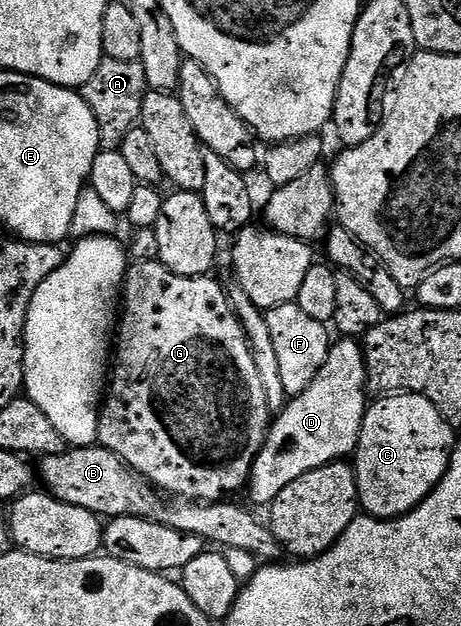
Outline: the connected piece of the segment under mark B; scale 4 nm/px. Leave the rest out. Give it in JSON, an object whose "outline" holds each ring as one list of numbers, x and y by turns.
{"outline":[[71,447,60,455,42,456,40,463,43,464,37,467,37,475,38,478,39,475,43,478,42,486,56,499,69,505,89,509,100,517,136,515,142,519,152,519,154,523,163,523,166,527,193,533,208,544,220,548,232,547,235,551,256,555,263,559,259,561,275,561,280,558,281,548,275,534,253,512,231,503,235,501,168,501,120,455,104,447]]}

